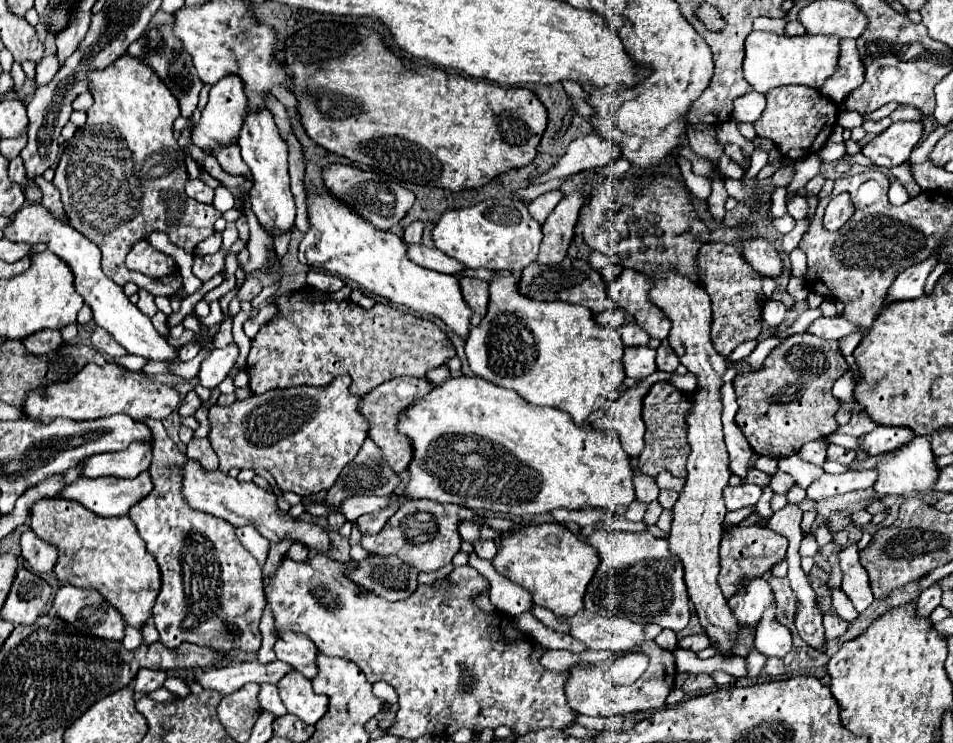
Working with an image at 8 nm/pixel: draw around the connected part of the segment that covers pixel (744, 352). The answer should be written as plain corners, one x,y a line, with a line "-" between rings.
747,341
747,343
741,343
731,355
729,355
729,361
735,361
735,359
741,359
741,357
747,357
753,349
757,347
757,341

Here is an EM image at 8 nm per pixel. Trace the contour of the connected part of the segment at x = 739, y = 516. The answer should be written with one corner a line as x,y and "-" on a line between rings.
747,506
736,511
727,512
723,521
723,528
738,525
741,521
750,516
755,511
755,508
755,506

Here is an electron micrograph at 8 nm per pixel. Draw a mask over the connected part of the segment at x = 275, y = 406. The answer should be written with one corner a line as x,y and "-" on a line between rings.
347,375
333,379
329,385
323,387
285,387
273,389
261,395
249,395
243,401
235,401
233,405
221,407
215,405
209,409
211,433
209,441
219,457
219,469
227,473
231,467
237,469
267,469
277,485
283,491
293,491
299,497
307,497
319,493
323,489
333,487
343,467
353,461
357,451
361,449
363,441
369,433
369,421
359,411
361,397
349,391
351,379

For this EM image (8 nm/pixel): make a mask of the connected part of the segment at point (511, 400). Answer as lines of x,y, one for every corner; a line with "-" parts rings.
451,377
445,383
433,387
433,391
429,395
425,395
425,399
413,403
411,407
407,407
401,413
399,425
397,429
409,437
411,445
413,445
413,461
409,465
409,485
407,485
407,495
403,495
405,499
431,499
437,503
455,503
455,505
463,505
467,509
485,509
485,511
495,511
495,513
513,513
513,515
541,515
541,513
551,513
553,509
603,509
609,513
617,513
623,511
625,507
629,507
635,501
635,491
633,491
633,465
631,459
627,457
627,453
623,451
617,433
615,431
595,431
591,425
577,425
573,423
571,415
555,409
555,407
537,407
527,403
525,399
521,399
515,391
511,389
501,389
481,377

